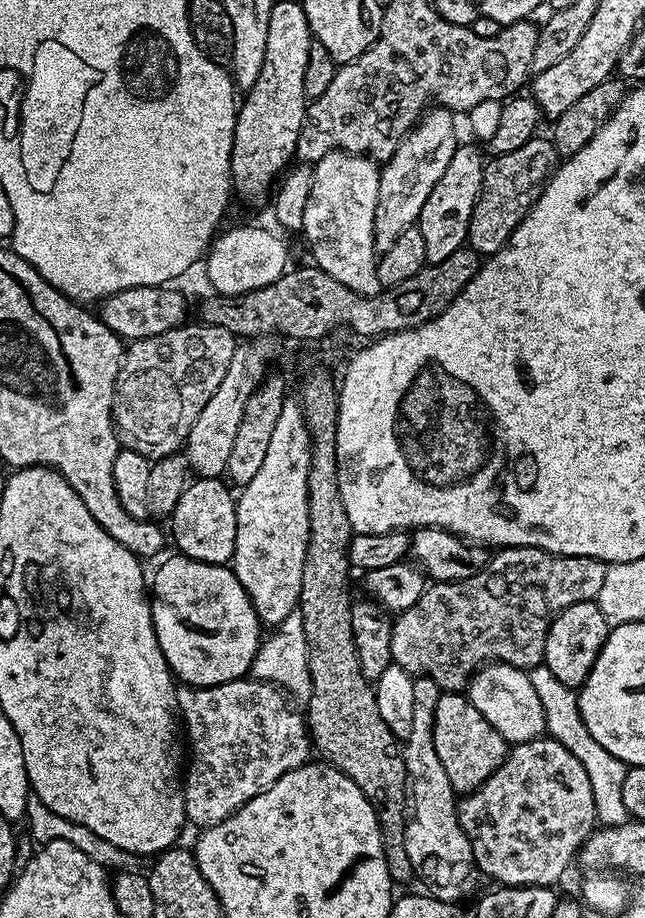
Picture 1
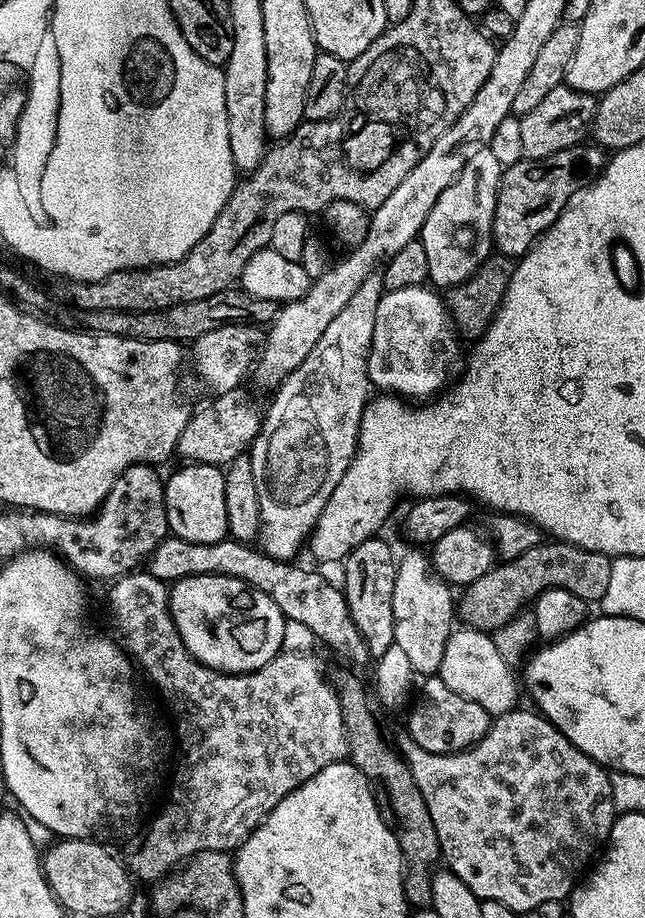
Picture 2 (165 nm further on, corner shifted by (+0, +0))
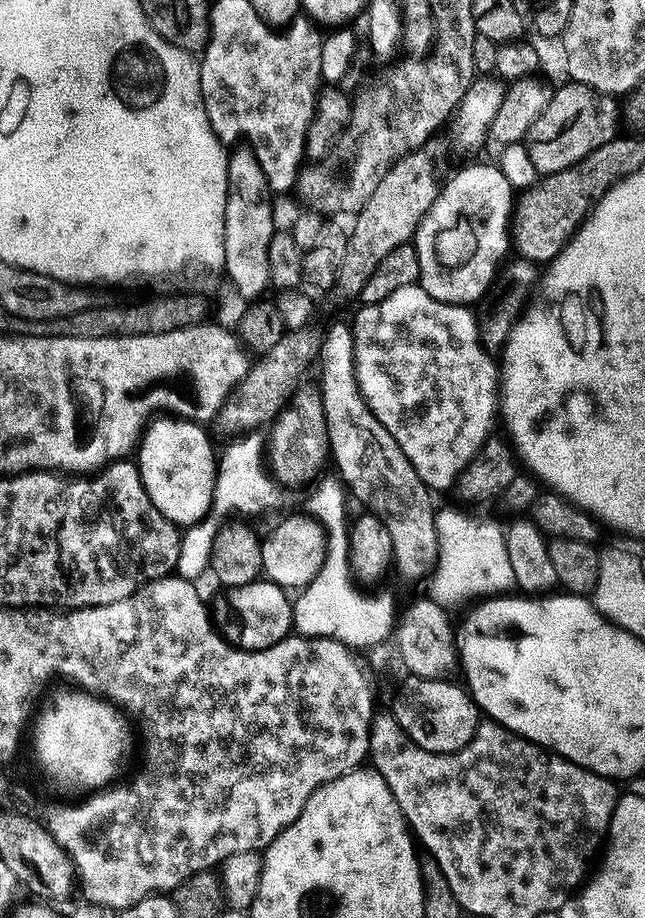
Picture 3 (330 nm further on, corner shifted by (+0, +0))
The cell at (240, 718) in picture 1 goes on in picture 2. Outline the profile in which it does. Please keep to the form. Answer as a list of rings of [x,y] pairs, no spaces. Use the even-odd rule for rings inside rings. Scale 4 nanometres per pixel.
[[[133,570],[119,577],[109,588],[112,589],[108,592],[108,612],[112,615],[112,624],[116,627],[117,634],[115,633],[115,635],[118,637],[119,643],[138,665],[139,671],[143,675],[145,672],[146,675],[152,676],[153,686],[164,695],[165,702],[172,707],[172,712],[176,715],[174,740],[178,745],[178,752],[180,748],[180,757],[177,760],[175,757],[174,760],[176,773],[173,774],[172,785],[168,788],[168,801],[161,806],[160,813],[153,818],[148,833],[140,840],[140,845],[129,856],[126,856],[126,867],[137,881],[150,880],[150,882],[157,882],[177,866],[183,865],[192,857],[198,855],[200,851],[227,852],[239,848],[245,836],[256,829],[256,825],[263,821],[269,810],[278,806],[278,802],[282,802],[282,798],[286,798],[286,794],[290,794],[295,788],[302,786],[310,778],[314,778],[314,774],[318,774],[318,770],[322,770],[331,764],[339,764],[348,756],[346,726],[342,722],[342,706],[336,697],[335,687],[330,683],[329,677],[327,680],[326,677],[320,676],[324,672],[323,666],[307,651],[281,651],[279,656],[275,656],[270,663],[262,666],[257,672],[219,672],[217,668],[208,668],[202,662],[195,660],[185,648],[176,629],[176,622],[172,618],[170,588],[165,581],[154,578],[147,570]]]

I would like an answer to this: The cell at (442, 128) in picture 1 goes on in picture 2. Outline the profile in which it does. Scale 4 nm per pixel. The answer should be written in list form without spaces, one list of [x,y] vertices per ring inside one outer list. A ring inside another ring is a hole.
[[[376,274],[368,276],[366,282],[358,286],[358,294],[342,306],[338,318],[326,326],[326,334],[318,338],[306,362],[288,375],[287,395],[302,396],[306,390],[306,378],[312,383],[308,388],[312,395],[307,403],[318,408],[316,424],[325,433],[326,452],[332,456],[329,464],[336,464],[336,460],[353,460],[358,451],[360,423],[370,399],[368,351],[374,334],[374,314],[378,314],[378,302],[384,293],[383,279]]]

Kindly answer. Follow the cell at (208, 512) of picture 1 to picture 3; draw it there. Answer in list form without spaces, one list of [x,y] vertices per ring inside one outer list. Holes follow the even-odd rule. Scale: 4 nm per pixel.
[[[179,418],[155,419],[143,435],[138,446],[140,460],[138,467],[150,502],[158,506],[158,510],[177,526],[191,526],[200,523],[212,512],[212,501],[216,494],[216,477],[218,475],[218,456],[212,453],[212,444],[203,432],[199,423]]]

